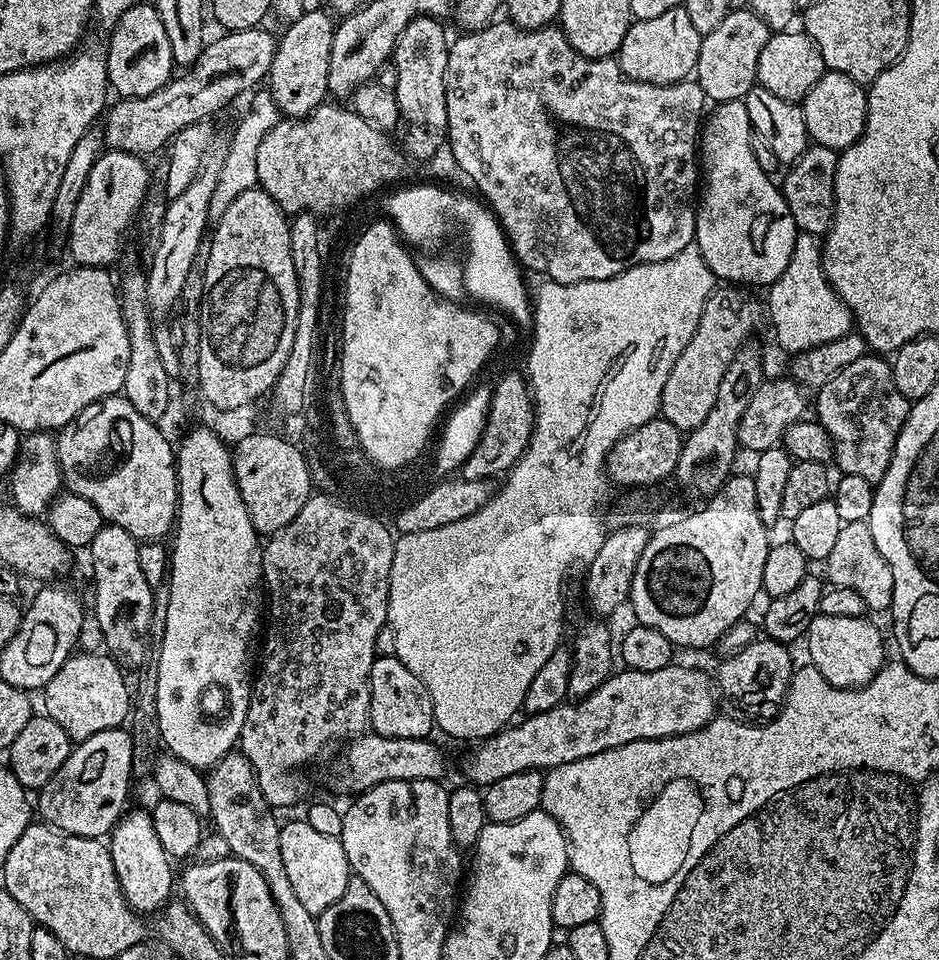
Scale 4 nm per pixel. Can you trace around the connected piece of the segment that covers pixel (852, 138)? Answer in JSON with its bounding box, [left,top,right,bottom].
[800,70,868,150]

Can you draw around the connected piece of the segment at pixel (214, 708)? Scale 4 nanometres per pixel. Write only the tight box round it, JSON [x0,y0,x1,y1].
[158,426,264,770]

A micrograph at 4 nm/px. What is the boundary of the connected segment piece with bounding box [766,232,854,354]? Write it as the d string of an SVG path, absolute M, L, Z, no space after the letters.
M800 232L794 242L794 250L790 254L790 262L786 262L786 270L782 270L779 278L767 289L768 308L766 304L766 316L772 319L772 328L776 331L776 340L791 354L799 354L822 346L826 342L834 342L849 335L853 331L854 321L852 311L842 302L842 298L832 287L824 276L824 267L820 261L822 244L809 232Z

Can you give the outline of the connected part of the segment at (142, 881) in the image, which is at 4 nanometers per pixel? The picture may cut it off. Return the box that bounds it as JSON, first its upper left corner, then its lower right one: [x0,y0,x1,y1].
[107,811,174,914]

